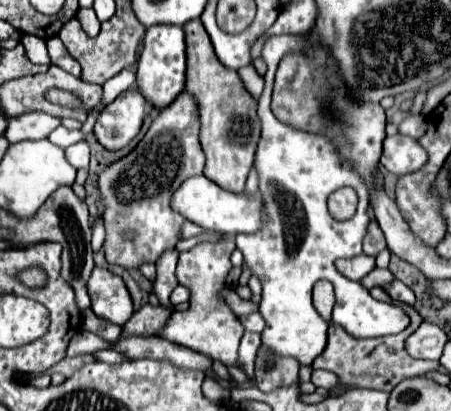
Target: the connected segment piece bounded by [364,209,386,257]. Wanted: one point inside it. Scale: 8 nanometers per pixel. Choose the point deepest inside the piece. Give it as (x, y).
(374, 242)

